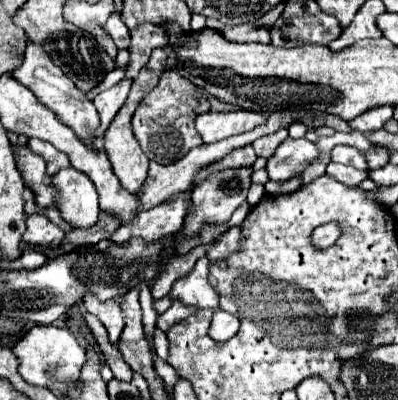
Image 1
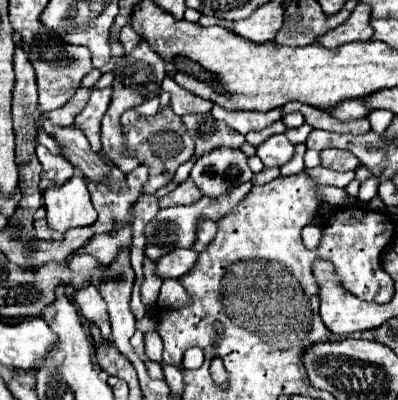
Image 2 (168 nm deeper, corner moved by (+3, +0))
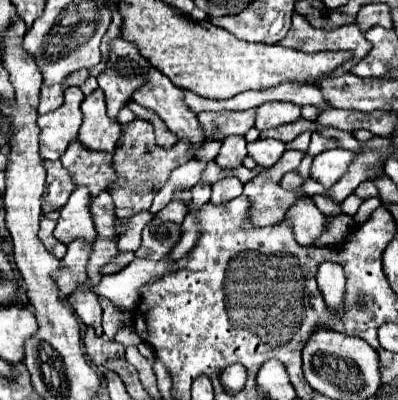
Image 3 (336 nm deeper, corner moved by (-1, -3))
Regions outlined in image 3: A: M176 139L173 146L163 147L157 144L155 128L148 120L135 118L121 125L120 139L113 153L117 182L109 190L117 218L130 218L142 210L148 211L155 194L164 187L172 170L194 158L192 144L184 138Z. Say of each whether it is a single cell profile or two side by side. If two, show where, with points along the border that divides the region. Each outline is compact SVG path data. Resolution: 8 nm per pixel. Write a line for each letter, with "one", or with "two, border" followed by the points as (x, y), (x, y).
A: one

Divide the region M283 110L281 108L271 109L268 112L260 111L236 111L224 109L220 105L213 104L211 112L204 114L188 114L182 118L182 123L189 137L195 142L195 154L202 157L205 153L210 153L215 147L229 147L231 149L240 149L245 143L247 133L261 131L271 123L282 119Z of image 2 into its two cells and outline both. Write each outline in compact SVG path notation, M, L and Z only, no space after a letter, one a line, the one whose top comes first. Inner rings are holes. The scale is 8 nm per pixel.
M213 104L211 114L215 120L222 121L225 125L229 125L231 129L235 129L238 133L246 136L247 133L261 131L271 123L281 120L283 110L276 108L268 112L236 111Z
M211 112L188 114L181 118L189 137L195 142L195 154L198 158L210 153L215 147L240 149L245 143L244 135L222 121L215 120Z

